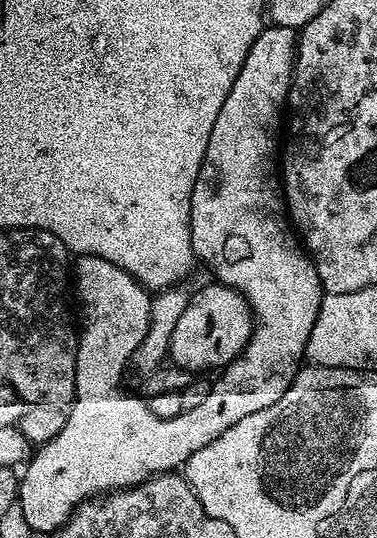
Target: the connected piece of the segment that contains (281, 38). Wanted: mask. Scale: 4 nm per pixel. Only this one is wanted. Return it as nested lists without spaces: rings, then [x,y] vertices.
[[[274,24],[264,25],[263,31],[257,36],[257,40],[253,40],[253,44],[249,48],[249,56],[245,56],[245,64],[241,64],[241,72],[237,72],[237,80],[233,80],[233,88],[229,88],[229,96],[225,96],[225,104],[221,104],[221,112],[217,112],[217,121],[213,124],[213,132],[209,132],[209,148],[205,148],[205,160],[201,164],[201,172],[197,176],[197,184],[193,184],[193,200],[191,201],[191,243],[193,244],[193,252],[202,265],[204,262],[219,277],[216,279],[222,285],[233,288],[246,298],[247,305],[251,307],[254,322],[251,338],[247,341],[247,346],[232,362],[222,367],[220,374],[223,375],[217,380],[214,379],[213,389],[209,392],[209,396],[205,396],[204,402],[197,404],[197,408],[183,409],[179,415],[171,419],[163,419],[159,415],[154,415],[150,411],[146,397],[138,398],[135,394],[122,394],[119,391],[119,385],[123,382],[123,373],[126,370],[128,372],[129,363],[132,361],[135,349],[145,340],[147,329],[150,328],[152,295],[147,287],[141,285],[133,276],[129,276],[129,272],[117,268],[117,264],[109,264],[109,260],[101,260],[97,256],[78,255],[73,262],[73,286],[74,289],[75,286],[79,289],[79,302],[83,305],[83,326],[81,322],[81,329],[78,331],[77,364],[75,365],[75,397],[66,411],[65,428],[61,428],[61,432],[57,432],[57,436],[53,436],[53,440],[42,443],[32,453],[26,465],[22,467],[21,477],[19,478],[18,501],[24,507],[68,506],[68,508],[74,508],[80,502],[98,498],[128,486],[140,486],[142,482],[147,482],[159,474],[170,474],[178,471],[187,465],[189,456],[193,456],[193,452],[201,452],[201,448],[205,448],[205,444],[213,444],[213,440],[217,440],[217,436],[221,436],[221,432],[225,432],[225,428],[233,428],[233,424],[237,424],[237,420],[245,420],[245,416],[253,416],[253,412],[267,410],[269,404],[277,404],[277,400],[281,400],[281,396],[285,396],[285,392],[291,387],[291,382],[295,379],[296,372],[304,365],[307,345],[309,344],[309,332],[313,332],[313,324],[317,320],[317,312],[323,303],[325,291],[321,280],[317,276],[317,268],[314,262],[311,261],[306,249],[301,245],[300,239],[289,221],[287,204],[283,197],[283,187],[281,185],[281,166],[277,161],[277,147],[281,142],[281,134],[279,138],[279,117],[282,114],[284,117],[285,107],[287,106],[287,93],[291,90],[291,71],[295,65],[296,41],[297,30],[295,28],[276,26]]]

